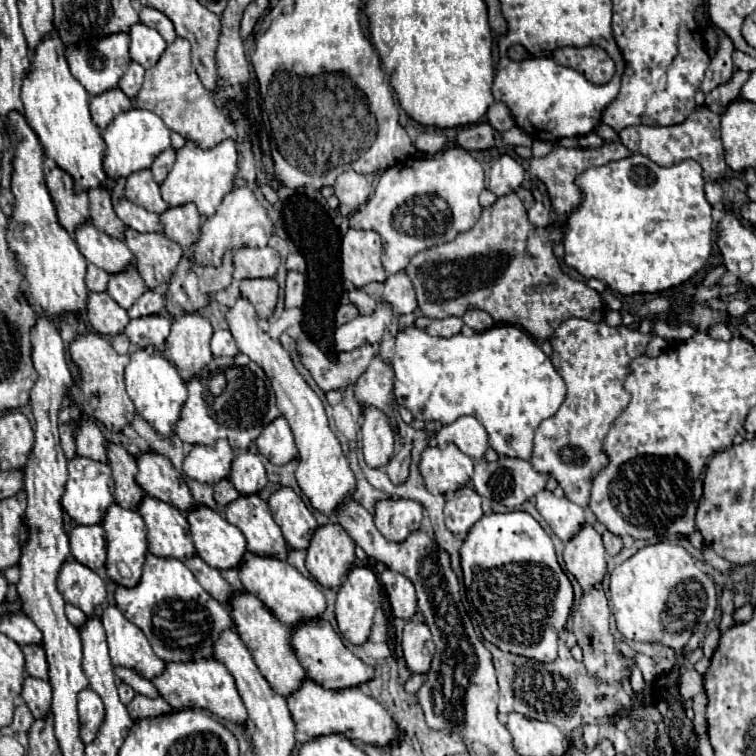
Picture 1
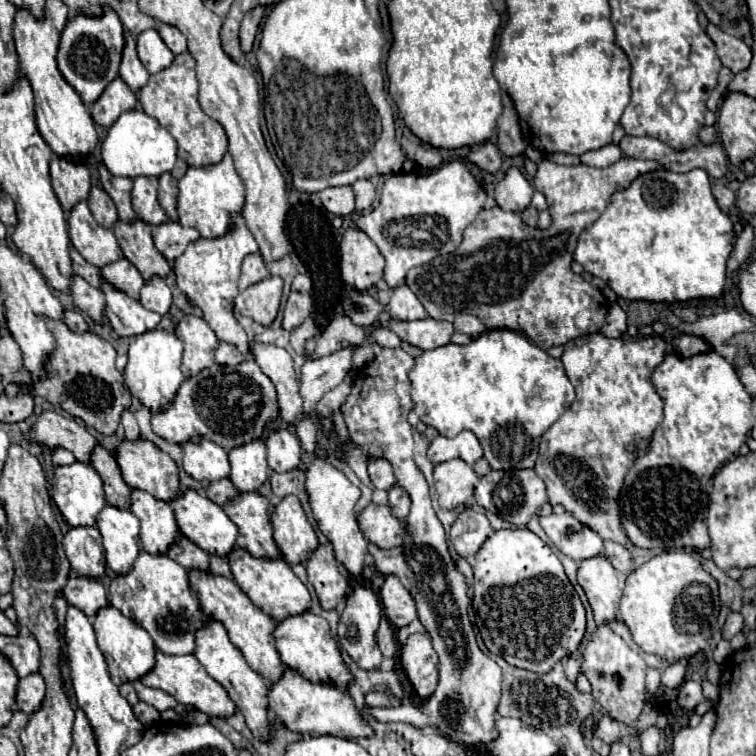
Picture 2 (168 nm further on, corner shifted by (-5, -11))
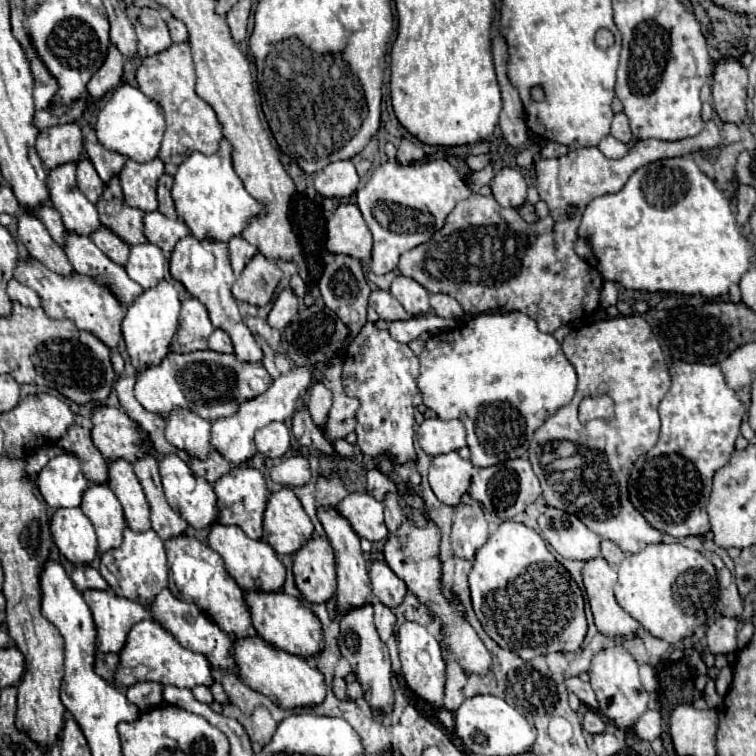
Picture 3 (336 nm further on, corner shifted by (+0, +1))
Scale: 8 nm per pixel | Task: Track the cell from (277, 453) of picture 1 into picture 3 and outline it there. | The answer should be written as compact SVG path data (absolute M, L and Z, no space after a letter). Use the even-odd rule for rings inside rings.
M270 422L254 436L258 452L268 458L282 458L290 450L290 428L284 422Z

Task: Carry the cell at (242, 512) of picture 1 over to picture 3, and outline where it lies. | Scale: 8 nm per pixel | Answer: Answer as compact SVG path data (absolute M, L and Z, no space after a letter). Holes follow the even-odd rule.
M236 466L226 476L214 482L214 492L218 498L218 522L240 526L246 532L246 536L250 536L252 540L260 540L262 538L262 516L264 516L264 508L268 502L268 488L266 488L266 480L262 472L250 466Z

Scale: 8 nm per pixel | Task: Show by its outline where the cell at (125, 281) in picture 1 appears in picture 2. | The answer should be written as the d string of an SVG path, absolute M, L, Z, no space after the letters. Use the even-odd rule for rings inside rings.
M123 258L113 264L107 264L105 268L101 268L101 274L109 284L115 284L115 288L119 288L121 292L127 292L127 296L135 296L135 300L139 300L139 292L145 280L129 260Z

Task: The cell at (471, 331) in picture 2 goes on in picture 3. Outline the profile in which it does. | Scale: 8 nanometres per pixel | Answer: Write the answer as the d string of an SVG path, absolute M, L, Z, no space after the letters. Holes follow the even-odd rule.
M440 292L430 294L430 306L442 318L460 318L464 314L462 306L454 298L450 298L446 294L440 294Z

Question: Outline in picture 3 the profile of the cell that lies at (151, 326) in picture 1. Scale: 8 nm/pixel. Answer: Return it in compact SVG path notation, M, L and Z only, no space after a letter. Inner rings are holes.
M66 230L66 244L62 246L70 264L78 274L94 276L98 282L110 286L124 306L130 306L136 296L142 294L142 286L126 276L126 270L114 264L92 240L90 236L80 236Z

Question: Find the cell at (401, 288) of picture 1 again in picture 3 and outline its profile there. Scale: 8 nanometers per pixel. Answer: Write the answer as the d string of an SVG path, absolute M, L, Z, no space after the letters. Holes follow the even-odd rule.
M396 276L396 280L392 282L390 294L406 308L406 312L410 312L412 316L420 316L420 314L428 314L430 302L428 302L428 290L424 286L420 286L416 280L406 278L406 276Z

